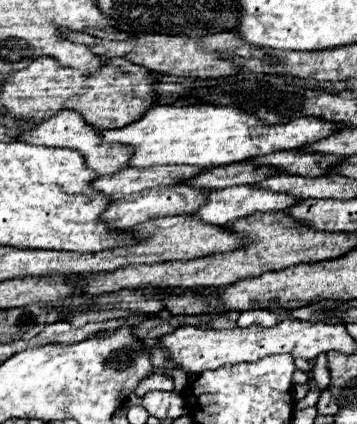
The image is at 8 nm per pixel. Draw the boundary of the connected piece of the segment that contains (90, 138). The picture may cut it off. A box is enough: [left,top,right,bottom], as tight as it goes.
[18,109,132,175]

